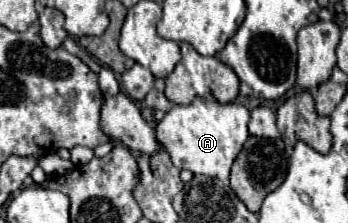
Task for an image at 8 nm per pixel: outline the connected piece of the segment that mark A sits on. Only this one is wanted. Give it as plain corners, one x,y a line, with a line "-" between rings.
195,99
189,105
173,105
171,111
165,113
165,117
157,123
157,141
161,143
161,147
171,155
171,161
175,167
179,169
189,169
195,175
205,175
205,177
217,177
217,179
229,179
229,171
233,161
237,159
239,151
243,149
245,141
249,139
249,125
251,113
247,107
243,107
241,103
215,103
215,101
203,101
203,99

